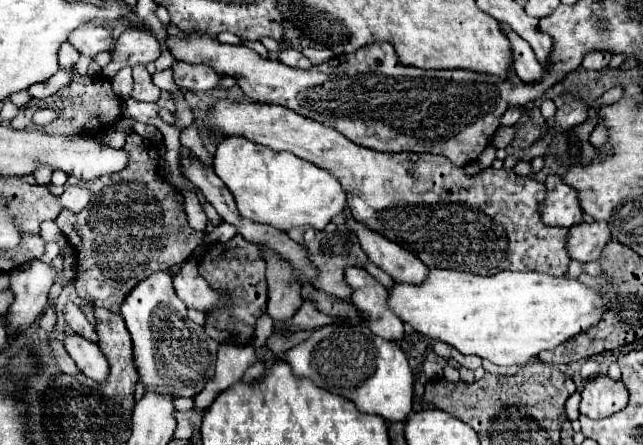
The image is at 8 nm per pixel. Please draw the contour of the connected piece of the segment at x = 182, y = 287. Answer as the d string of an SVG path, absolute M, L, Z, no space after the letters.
M193 257L182 265L183 268L175 273L175 278L173 278L177 296L187 304L187 308L195 308L203 312L213 310L221 302L221 294L207 282L199 280L201 276Z

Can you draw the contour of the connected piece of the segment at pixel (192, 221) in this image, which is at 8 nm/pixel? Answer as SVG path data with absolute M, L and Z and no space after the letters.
M181 188L184 197L184 209L187 215L188 223L196 231L204 232L208 218L202 209L200 201L192 191Z

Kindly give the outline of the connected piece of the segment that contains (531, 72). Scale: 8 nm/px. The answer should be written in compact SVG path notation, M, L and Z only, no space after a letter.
M503 26L503 30L513 46L513 54L515 54L513 68L517 72L517 76L523 82L541 82L543 80L543 66L537 62L533 50L529 50L529 44L523 38L517 38L517 34L513 34L513 30L509 30L507 26Z

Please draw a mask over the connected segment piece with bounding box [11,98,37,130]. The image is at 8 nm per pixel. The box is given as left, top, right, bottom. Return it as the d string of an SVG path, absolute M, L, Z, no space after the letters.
M32 98L27 106L19 108L19 114L11 120L11 126L17 128L17 130L29 130L29 128L33 128L31 116L33 116L35 110L37 110L36 99Z

